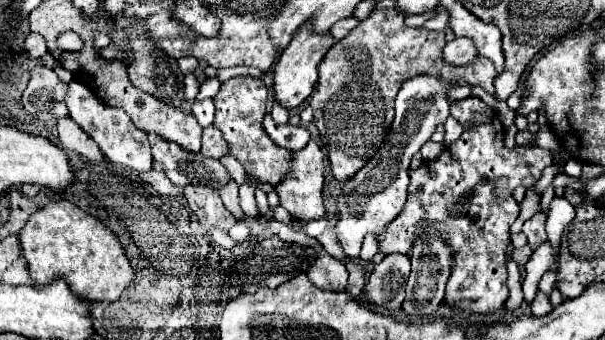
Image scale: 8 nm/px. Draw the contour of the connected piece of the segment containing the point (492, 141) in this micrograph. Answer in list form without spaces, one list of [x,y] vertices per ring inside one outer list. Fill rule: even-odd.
[[[469,97],[459,105],[453,103],[451,115],[463,125],[473,123],[473,127],[445,149],[447,157],[441,155],[409,171],[411,183],[407,203],[377,243],[383,255],[411,255],[417,225],[429,223],[453,253],[445,303],[467,313],[489,315],[501,311],[509,297],[505,253],[509,245],[509,227],[519,215],[519,205],[511,201],[511,191],[517,185],[535,185],[541,171],[553,163],[553,153],[541,147],[507,149],[503,143],[503,125],[491,125],[495,115],[491,107],[477,97]]]

